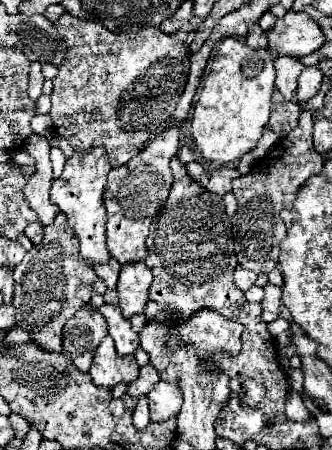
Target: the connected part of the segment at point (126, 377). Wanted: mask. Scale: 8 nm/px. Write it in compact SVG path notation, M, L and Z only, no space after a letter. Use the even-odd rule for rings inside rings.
M106 335L104 341L98 345L94 363L90 367L92 381L96 385L102 385L102 387L114 387L118 383L136 381L138 371L140 371L140 367L136 363L134 355L120 357L116 353L116 347L114 347L112 337Z

